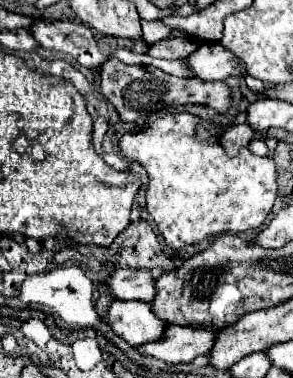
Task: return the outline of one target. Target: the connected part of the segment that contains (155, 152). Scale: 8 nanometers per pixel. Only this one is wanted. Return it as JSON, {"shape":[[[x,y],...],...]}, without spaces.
{"shape":[[[169,113],[139,133],[125,133],[119,141],[121,153],[147,169],[149,175],[147,211],[153,215],[161,235],[173,249],[199,243],[211,235],[245,233],[249,229],[261,227],[277,195],[275,183],[277,171],[271,157],[257,157],[249,151],[249,147],[243,147],[235,157],[227,157],[227,153],[221,147],[221,139],[217,135],[213,135],[215,141],[195,139],[199,121],[201,119],[191,113]]]}

